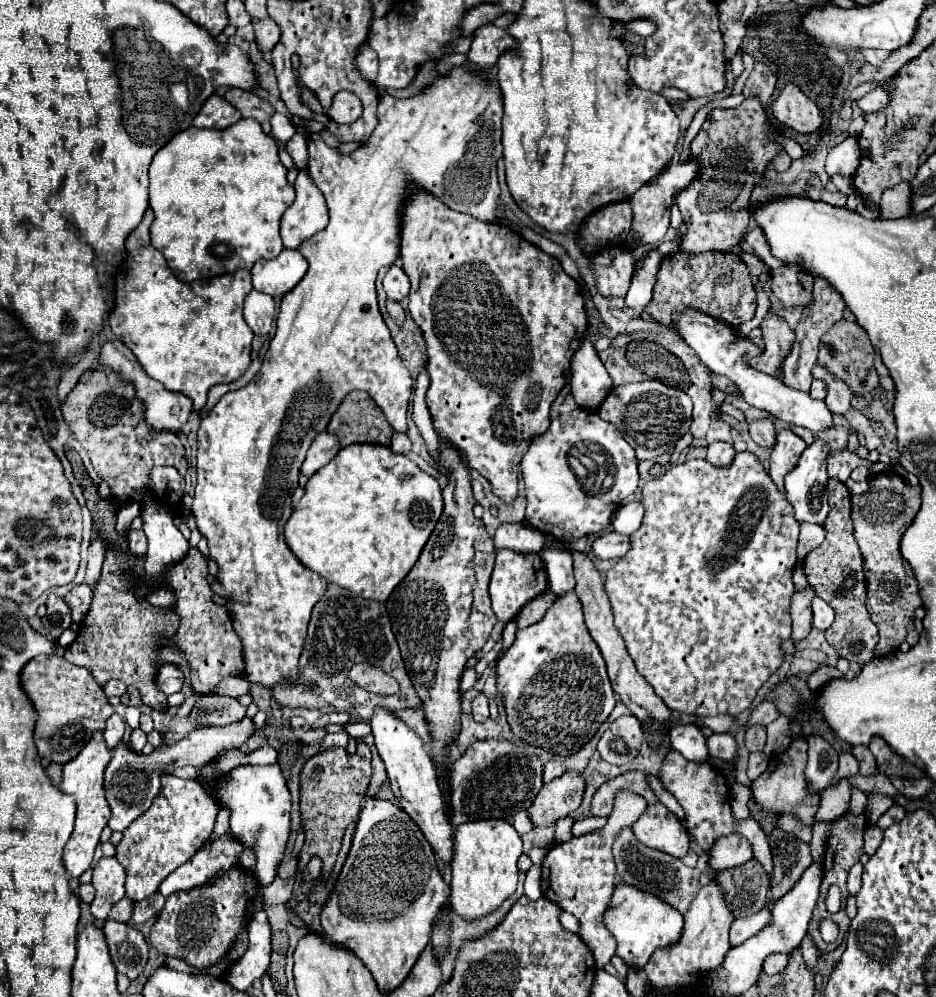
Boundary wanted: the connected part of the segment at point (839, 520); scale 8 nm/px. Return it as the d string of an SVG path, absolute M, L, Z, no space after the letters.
M830 479L830 513L824 523L826 537L814 547L804 559L804 573L812 589L820 599L824 599L834 611L836 619L826 629L826 641L840 653L840 657L850 663L868 663L874 659L874 647L878 643L878 627L872 623L866 611L866 579L862 569L862 555L858 543L852 535L852 519L850 519L850 493L844 483Z

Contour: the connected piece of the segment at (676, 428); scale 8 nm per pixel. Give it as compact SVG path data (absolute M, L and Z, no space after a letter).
M660 381L630 383L630 385L616 387L598 409L598 415L604 421L616 425L622 437L636 451L636 459L644 461L644 459L654 459L674 449L676 441L690 429L692 399L684 391L664 385Z

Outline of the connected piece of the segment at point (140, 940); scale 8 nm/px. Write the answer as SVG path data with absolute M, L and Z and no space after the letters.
M106 921L104 935L116 971L126 975L130 981L136 981L148 963L148 945L142 931L128 923Z

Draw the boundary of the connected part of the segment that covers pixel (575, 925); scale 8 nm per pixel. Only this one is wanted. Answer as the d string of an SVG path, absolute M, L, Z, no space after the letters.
M564 911L564 913L560 915L560 923L562 923L562 927L566 927L568 931L580 935L580 923L578 923L578 919L576 919L574 915L570 915L570 913Z

